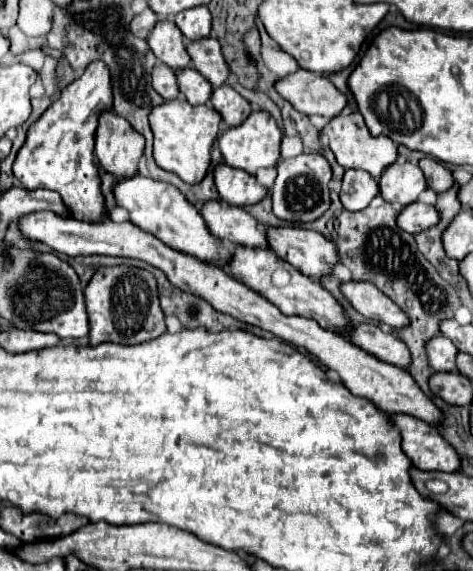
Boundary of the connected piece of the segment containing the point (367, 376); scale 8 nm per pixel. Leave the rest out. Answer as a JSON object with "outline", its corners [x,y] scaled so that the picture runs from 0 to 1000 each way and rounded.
{"outline":[[[80,370],[80,373],[63,373],[63,377],[42,380],[38,401],[47,405],[47,412],[55,419],[85,422],[85,426],[93,426],[93,429],[110,433],[114,440],[144,447],[144,450],[233,447],[233,450],[271,450],[271,454],[309,457],[321,468],[342,471],[364,499],[372,499],[389,510],[402,510],[410,517],[423,517],[457,545],[482,548],[503,562],[516,562],[524,569],[571,580],[584,590],[592,590],[592,594],[600,594],[626,608],[643,608],[681,639],[689,639],[693,646],[706,646],[719,657],[723,671],[748,692],[791,702],[799,709],[799,716],[812,720],[816,727],[854,723],[854,727],[871,727],[879,734],[892,734],[909,744],[930,744],[939,734],[934,720],[884,678],[884,671],[871,664],[871,657],[858,646],[808,636],[791,622],[744,604],[736,594],[727,594],[719,587],[698,587],[698,580],[681,580],[681,573],[672,573],[672,566],[664,566],[660,559],[600,552],[584,534],[575,534],[567,524],[558,524],[554,517],[545,517],[541,510],[520,503],[516,496],[486,485],[478,475],[461,475],[457,468],[436,468],[436,461],[419,461],[419,454],[393,454],[389,447],[376,447],[376,440],[359,440],[359,433],[351,433],[347,426],[334,426],[334,419],[326,419],[326,412],[309,412],[304,405],[296,405],[279,391],[224,387],[224,391],[195,394],[195,391],[161,387],[152,380],[131,380],[131,377],[110,373],[110,370]]]}

